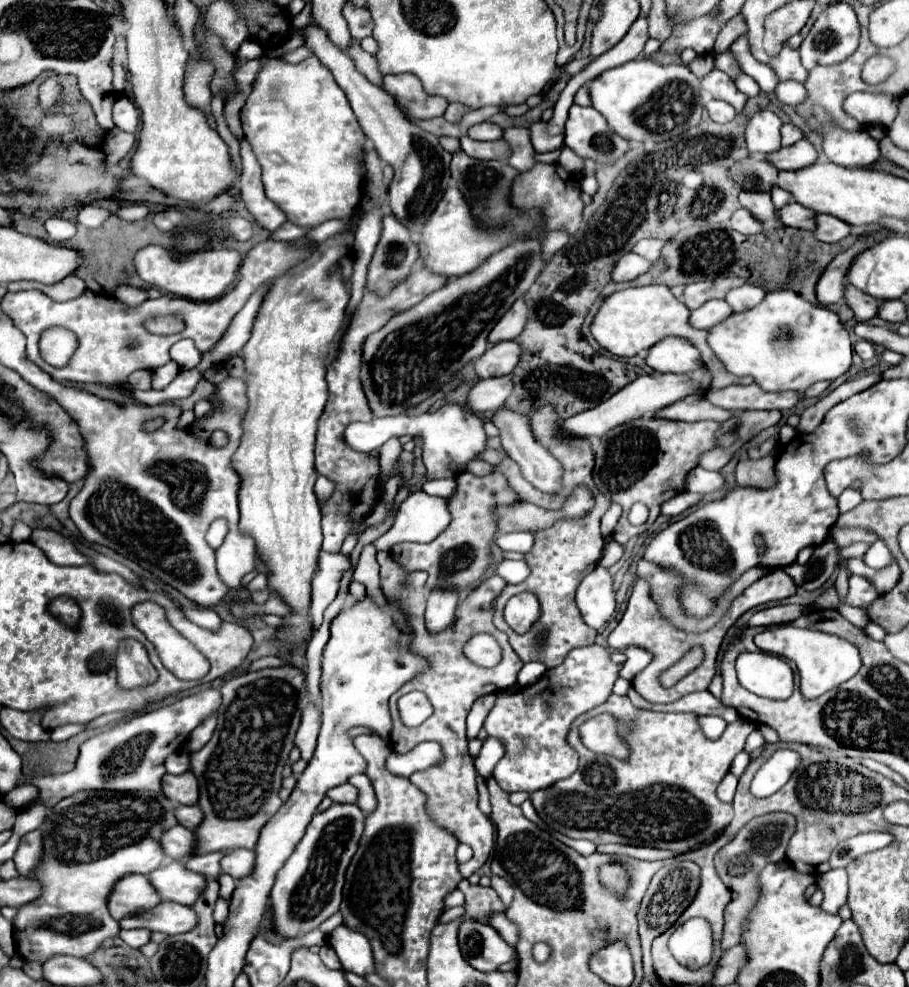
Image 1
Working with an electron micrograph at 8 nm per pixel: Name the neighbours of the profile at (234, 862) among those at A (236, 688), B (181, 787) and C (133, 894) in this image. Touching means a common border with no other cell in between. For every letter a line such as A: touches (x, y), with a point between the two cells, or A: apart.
A: touches (241, 847)
B: apart
C: apart

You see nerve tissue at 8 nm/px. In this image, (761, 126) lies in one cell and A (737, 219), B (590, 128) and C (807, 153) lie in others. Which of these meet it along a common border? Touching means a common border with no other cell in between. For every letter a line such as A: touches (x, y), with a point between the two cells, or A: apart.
A: apart
B: apart
C: touches (773, 151)

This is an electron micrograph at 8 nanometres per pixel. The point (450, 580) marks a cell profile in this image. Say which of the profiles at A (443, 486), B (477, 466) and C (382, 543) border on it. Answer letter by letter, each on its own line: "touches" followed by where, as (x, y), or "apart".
A: touches (455, 489)
B: touches (478, 475)
C: touches (435, 537)

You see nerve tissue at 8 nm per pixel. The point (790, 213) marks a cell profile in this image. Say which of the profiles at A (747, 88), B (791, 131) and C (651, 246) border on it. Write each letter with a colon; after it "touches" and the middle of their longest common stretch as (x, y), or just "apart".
A: apart
B: apart
C: apart

